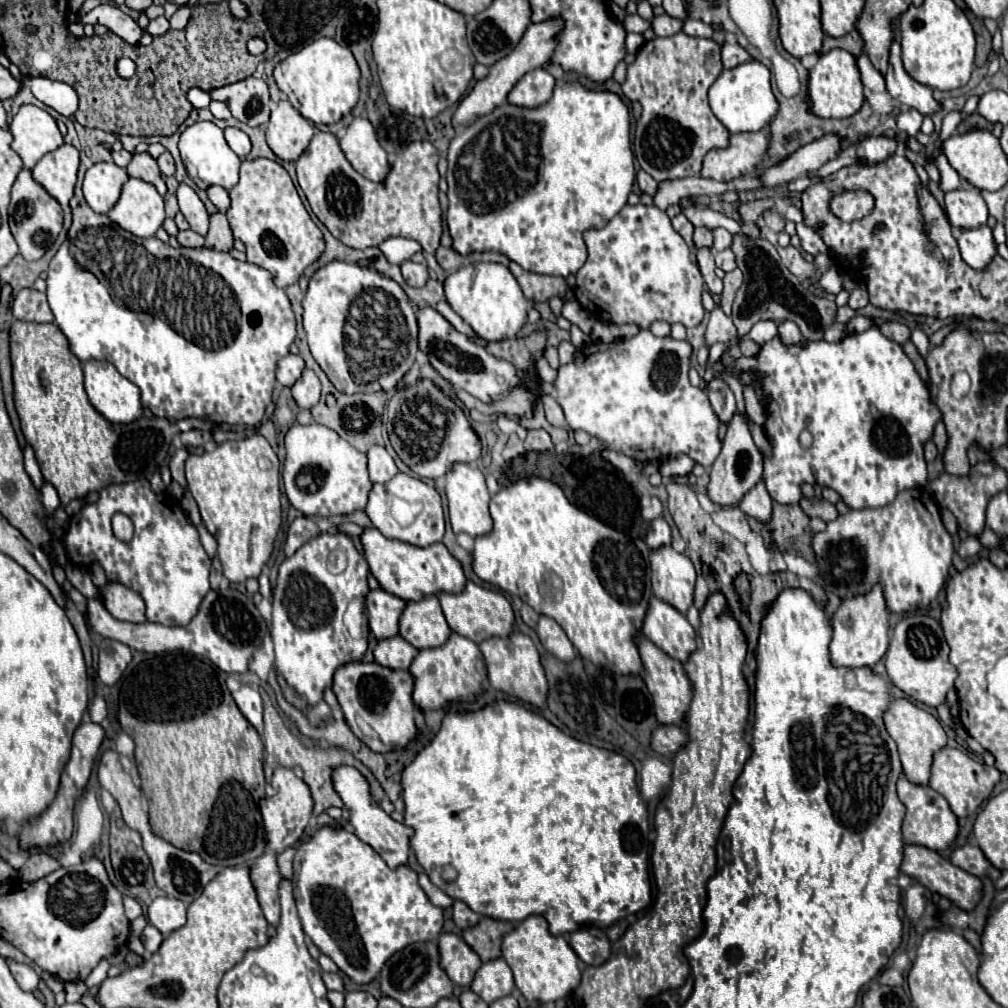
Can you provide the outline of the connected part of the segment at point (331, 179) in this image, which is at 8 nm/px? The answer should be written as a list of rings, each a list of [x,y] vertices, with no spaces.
[[[317,132],[297,160],[297,180],[315,216],[343,244],[365,250],[379,246],[389,236],[403,236],[417,240],[425,252],[433,254],[441,236],[437,160],[439,154],[431,142],[413,142],[399,152],[387,178],[375,184],[353,170],[333,134]]]

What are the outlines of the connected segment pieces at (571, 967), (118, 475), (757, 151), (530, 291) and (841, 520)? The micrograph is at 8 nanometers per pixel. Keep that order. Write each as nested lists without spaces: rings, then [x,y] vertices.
[[[529,916],[503,936],[501,954],[515,976],[515,986],[529,1002],[555,1002],[577,988],[581,972],[579,958],[563,936],[553,936],[543,916]]]
[[[15,320],[11,324],[11,362],[13,362],[13,384],[15,384],[15,408],[19,418],[21,418],[21,430],[25,434],[25,440],[27,444],[35,450],[35,458],[37,458],[37,464],[43,472],[43,478],[45,482],[53,484],[55,490],[59,492],[59,498],[61,498],[61,506],[67,506],[73,498],[83,498],[87,496],[89,492],[97,492],[113,482],[119,482],[119,484],[125,484],[127,480],[143,480],[147,476],[151,476],[155,472],[155,468],[165,460],[167,456],[167,450],[171,446],[171,438],[179,432],[179,426],[175,424],[169,424],[167,418],[145,418],[141,416],[137,422],[133,424],[123,424],[121,428],[113,428],[89,402],[87,398],[87,392],[85,392],[85,386],[83,386],[83,370],[81,370],[81,362],[71,354],[69,350],[69,342],[67,338],[63,336],[63,332],[55,326],[55,324],[37,324],[37,322],[21,322],[21,320]]]
[[[759,130],[751,134],[733,134],[727,148],[713,148],[705,160],[699,176],[729,182],[737,176],[753,172],[755,164],[765,156],[769,144],[769,132]]]
[[[511,262],[509,270],[513,272],[515,280],[519,280],[519,286],[525,294],[527,300],[531,302],[547,302],[553,296],[563,296],[565,294],[565,280],[563,278],[551,278],[551,276],[541,276],[523,270],[515,262]]]
[[[911,488],[899,492],[897,498],[883,508],[849,510],[847,514],[839,514],[837,520],[827,522],[823,532],[813,534],[813,552],[819,560],[817,584],[825,588],[827,594],[833,592],[845,600],[849,596],[861,596],[879,584],[889,612],[913,612],[917,608],[927,608],[943,588],[951,568],[953,542],[941,522],[939,508],[933,498],[923,488]]]

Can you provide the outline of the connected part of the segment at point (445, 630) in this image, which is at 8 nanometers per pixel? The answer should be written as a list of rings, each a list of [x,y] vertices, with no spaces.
[[[437,596],[407,602],[399,618],[399,636],[415,648],[441,646],[451,634]]]

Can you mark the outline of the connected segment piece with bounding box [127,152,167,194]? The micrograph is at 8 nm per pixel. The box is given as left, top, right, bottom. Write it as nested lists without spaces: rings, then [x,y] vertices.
[[[147,152],[133,156],[133,160],[127,166],[127,174],[131,178],[139,178],[139,180],[145,180],[145,182],[153,184],[159,194],[165,194],[165,190],[167,190],[163,178],[161,178],[161,172],[159,172],[157,162]]]

